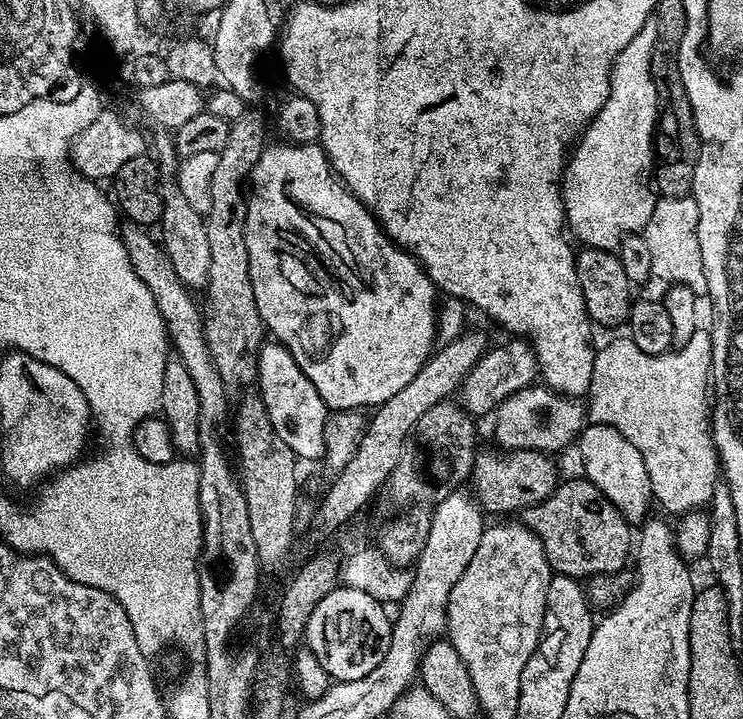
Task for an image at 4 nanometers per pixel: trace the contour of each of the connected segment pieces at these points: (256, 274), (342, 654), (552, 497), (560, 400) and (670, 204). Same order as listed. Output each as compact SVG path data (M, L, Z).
M269 143L261 154L259 162L254 166L250 177L250 191L247 193L248 209L246 210L246 248L249 251L250 279L254 286L254 297L257 299L258 310L264 320L265 329L272 332L277 341L290 350L294 362L298 362L300 369L314 382L314 390L324 403L332 410L372 410L386 403L422 366L434 351L436 344L436 309L438 307L438 289L432 279L424 272L424 266L415 260L400 245L395 244L384 233L379 220L372 211L364 205L351 190L344 185L344 181L336 175L328 156L319 143L294 144Z
M333 590L321 598L318 606L314 606L314 612L310 614L304 627L303 643L317 656L322 669L326 670L333 681L366 678L366 674L374 670L378 662L382 662L385 651L390 646L392 624L384 624L384 612L385 609L378 606L376 601L369 600L366 594L351 590Z
M585 478L563 481L545 500L523 509L522 523L542 542L548 565L561 576L614 576L625 571L624 563L634 552L633 525L594 482Z
M547 386L523 388L502 402L494 413L496 440L501 449L529 448L535 452L557 454L567 444L577 443L578 435L586 425L586 408L579 399L552 391Z
M691 195L678 198L659 197L654 206L654 214L650 216L642 235L651 255L653 277L666 282L665 284L688 286L698 298L702 298L708 293L708 283L701 266L698 246L699 217L695 197Z

